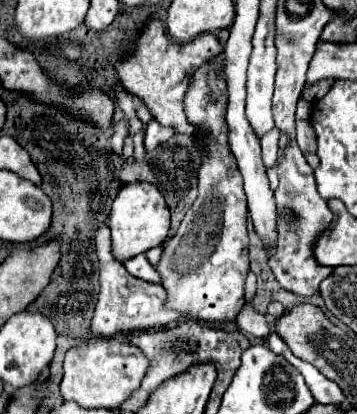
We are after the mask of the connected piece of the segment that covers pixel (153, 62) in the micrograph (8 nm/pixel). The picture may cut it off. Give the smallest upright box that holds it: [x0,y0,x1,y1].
[116,20,224,134]

